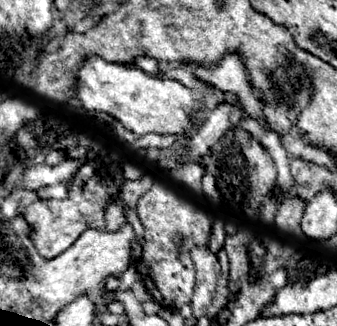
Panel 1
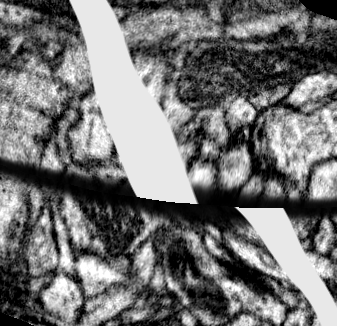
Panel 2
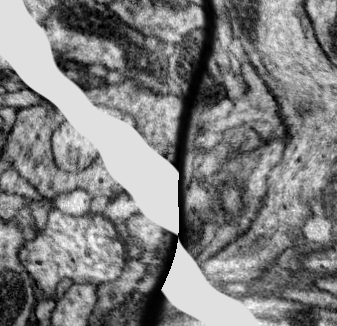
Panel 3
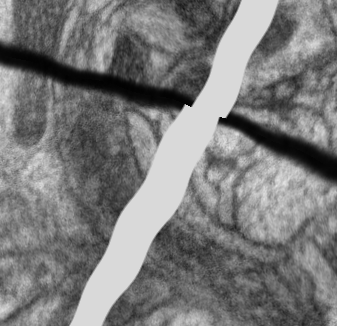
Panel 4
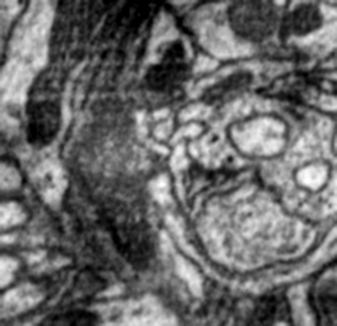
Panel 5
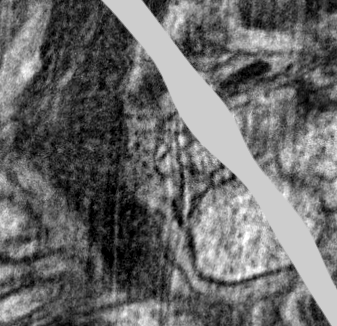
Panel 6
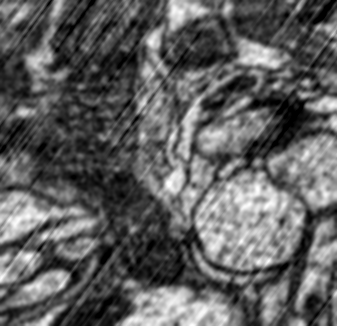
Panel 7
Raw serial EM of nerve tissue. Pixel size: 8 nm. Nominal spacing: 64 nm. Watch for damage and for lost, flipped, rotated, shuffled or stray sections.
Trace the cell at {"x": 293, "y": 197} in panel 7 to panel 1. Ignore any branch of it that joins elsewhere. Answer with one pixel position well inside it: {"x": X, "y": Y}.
{"x": 55, "y": 225}

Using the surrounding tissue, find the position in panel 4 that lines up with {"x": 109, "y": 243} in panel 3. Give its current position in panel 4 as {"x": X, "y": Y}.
{"x": 247, "y": 203}

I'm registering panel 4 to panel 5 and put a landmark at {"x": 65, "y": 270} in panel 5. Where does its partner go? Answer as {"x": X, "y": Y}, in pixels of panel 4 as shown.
{"x": 81, "y": 265}

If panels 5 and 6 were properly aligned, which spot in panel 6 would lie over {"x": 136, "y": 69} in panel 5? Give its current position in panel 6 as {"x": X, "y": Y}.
{"x": 126, "y": 78}

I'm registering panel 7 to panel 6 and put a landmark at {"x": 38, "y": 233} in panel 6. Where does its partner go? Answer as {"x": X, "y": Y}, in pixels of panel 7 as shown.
{"x": 49, "y": 224}

